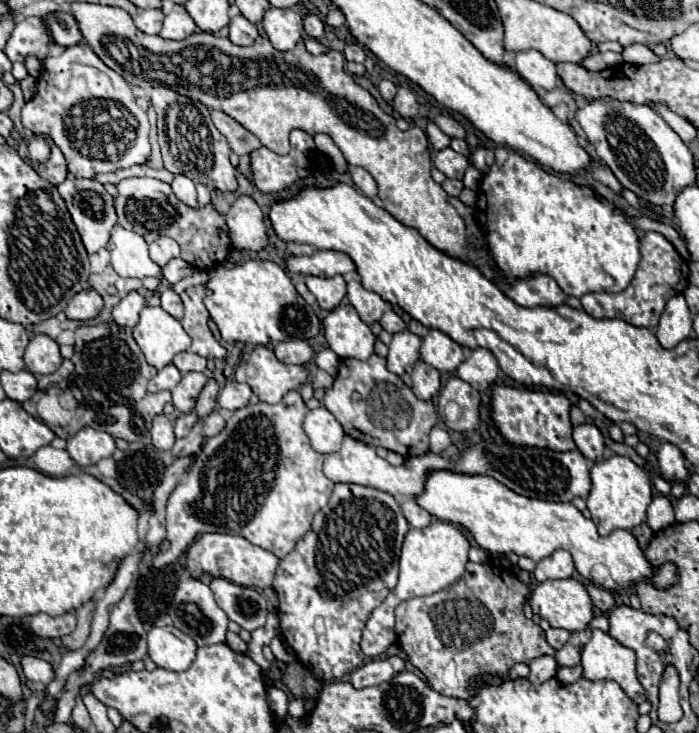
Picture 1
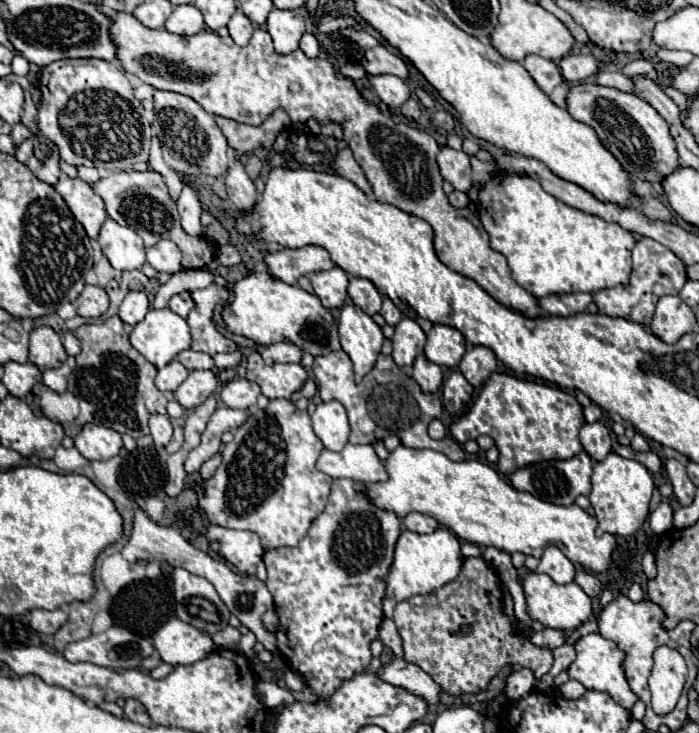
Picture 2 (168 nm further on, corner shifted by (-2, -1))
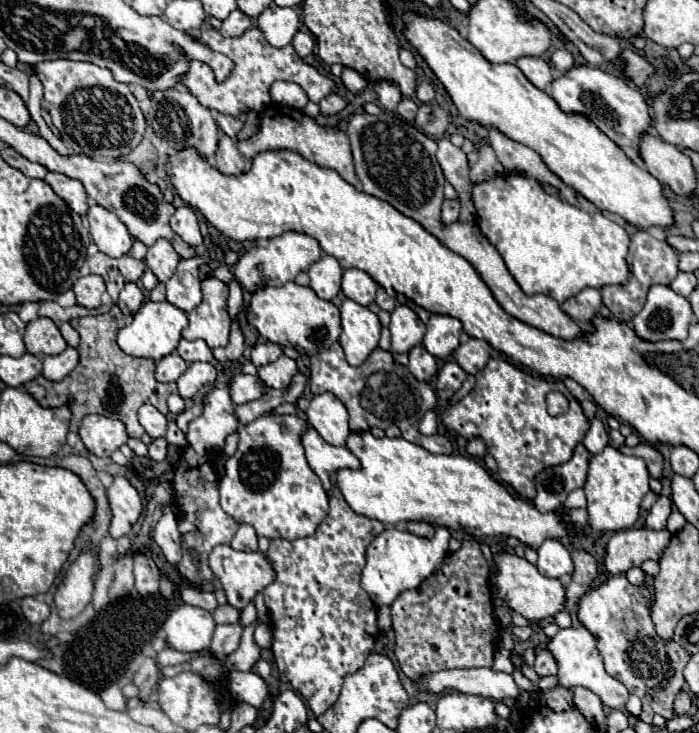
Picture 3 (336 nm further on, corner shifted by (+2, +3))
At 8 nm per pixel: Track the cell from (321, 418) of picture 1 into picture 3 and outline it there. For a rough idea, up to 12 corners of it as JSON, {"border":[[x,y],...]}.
{"border":[[333,393],[311,399],[307,421],[329,445],[345,445],[347,409]]}

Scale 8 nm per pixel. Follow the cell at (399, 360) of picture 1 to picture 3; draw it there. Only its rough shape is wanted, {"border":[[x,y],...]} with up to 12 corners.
{"border":[[407,305],[391,313],[391,353],[421,345],[425,323]]}

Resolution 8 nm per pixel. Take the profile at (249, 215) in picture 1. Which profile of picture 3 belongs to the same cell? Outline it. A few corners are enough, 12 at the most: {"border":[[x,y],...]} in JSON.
{"border":[[221,133],[215,167],[223,175],[245,173],[235,143]]}

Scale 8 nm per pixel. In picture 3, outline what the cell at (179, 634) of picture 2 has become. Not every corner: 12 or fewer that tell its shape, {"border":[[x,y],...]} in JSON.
{"border":[[179,605],[163,625],[167,647],[207,651],[213,615]]}

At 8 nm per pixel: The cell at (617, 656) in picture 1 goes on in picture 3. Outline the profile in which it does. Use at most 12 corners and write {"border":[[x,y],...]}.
{"border":[[585,627],[559,629],[547,645],[559,685],[581,685],[605,707],[623,709],[629,693],[601,663]]}

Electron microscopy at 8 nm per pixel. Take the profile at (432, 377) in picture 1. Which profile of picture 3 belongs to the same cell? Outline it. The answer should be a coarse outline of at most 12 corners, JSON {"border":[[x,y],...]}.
{"border":[[421,345],[409,351],[409,371],[419,381],[437,375],[437,361]]}

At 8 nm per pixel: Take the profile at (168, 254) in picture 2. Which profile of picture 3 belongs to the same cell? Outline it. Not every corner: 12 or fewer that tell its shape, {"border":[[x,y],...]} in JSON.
{"border":[[167,239],[149,247],[145,263],[159,281],[171,279],[181,257]]}

